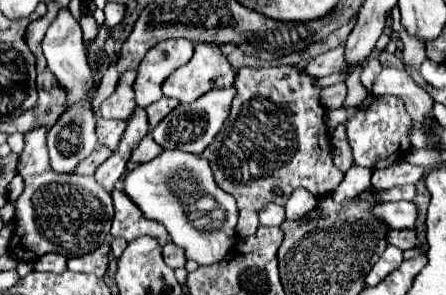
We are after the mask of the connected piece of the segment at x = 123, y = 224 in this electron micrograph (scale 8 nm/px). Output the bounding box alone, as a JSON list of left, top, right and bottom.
[111,191,169,247]

